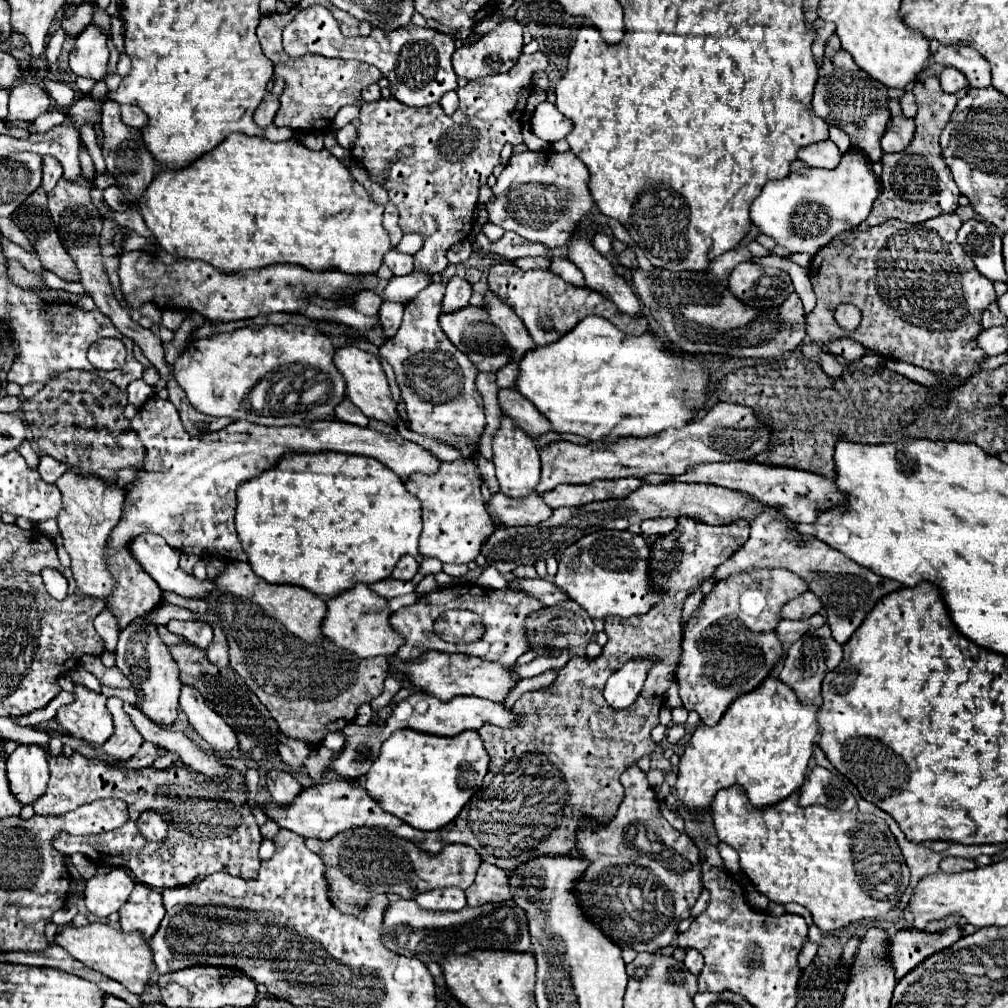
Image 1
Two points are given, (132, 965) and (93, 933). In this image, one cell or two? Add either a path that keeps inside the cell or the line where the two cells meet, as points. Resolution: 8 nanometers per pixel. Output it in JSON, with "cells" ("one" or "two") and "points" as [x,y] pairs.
{"cells":"one","points":[[117,942]]}

